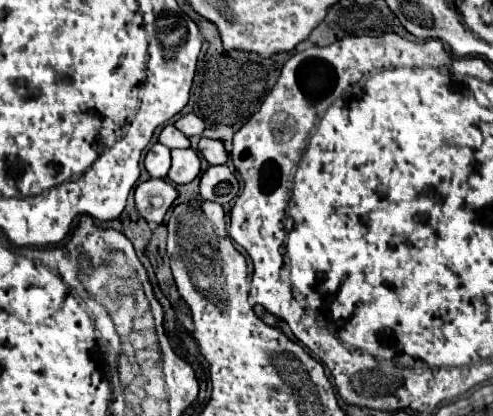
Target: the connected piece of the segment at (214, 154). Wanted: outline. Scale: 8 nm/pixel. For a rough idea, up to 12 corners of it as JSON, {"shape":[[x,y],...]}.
{"shape":[[201,138],[199,152],[209,164],[229,158],[223,142]]}

